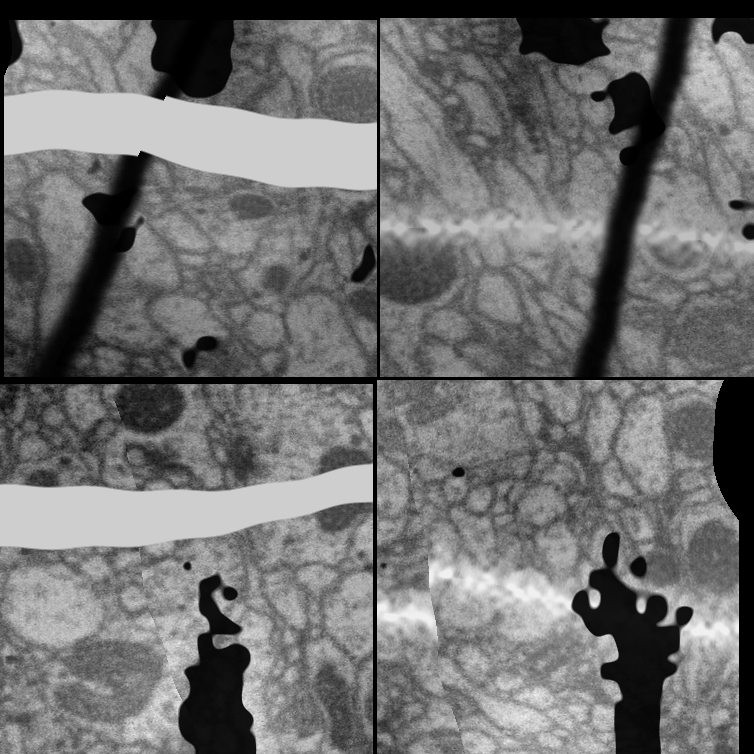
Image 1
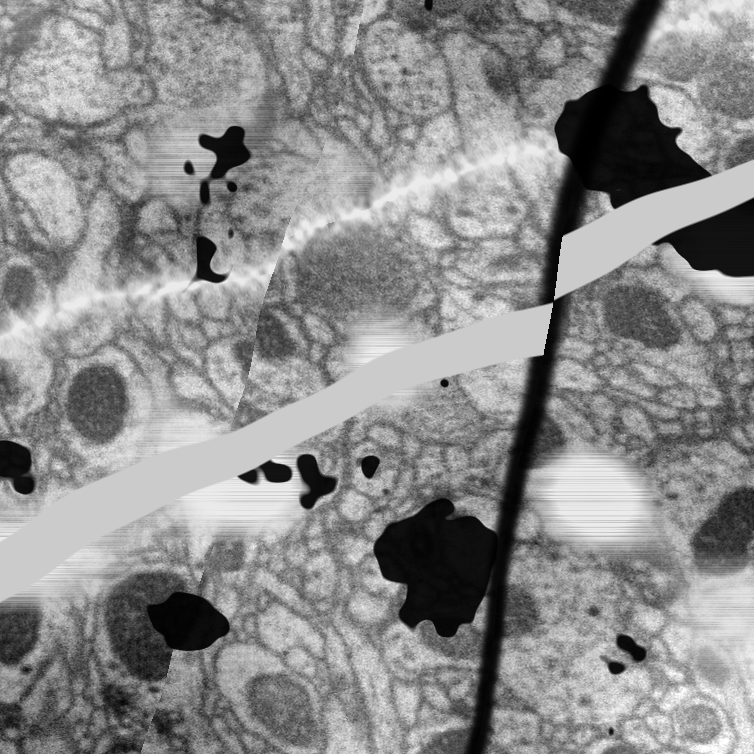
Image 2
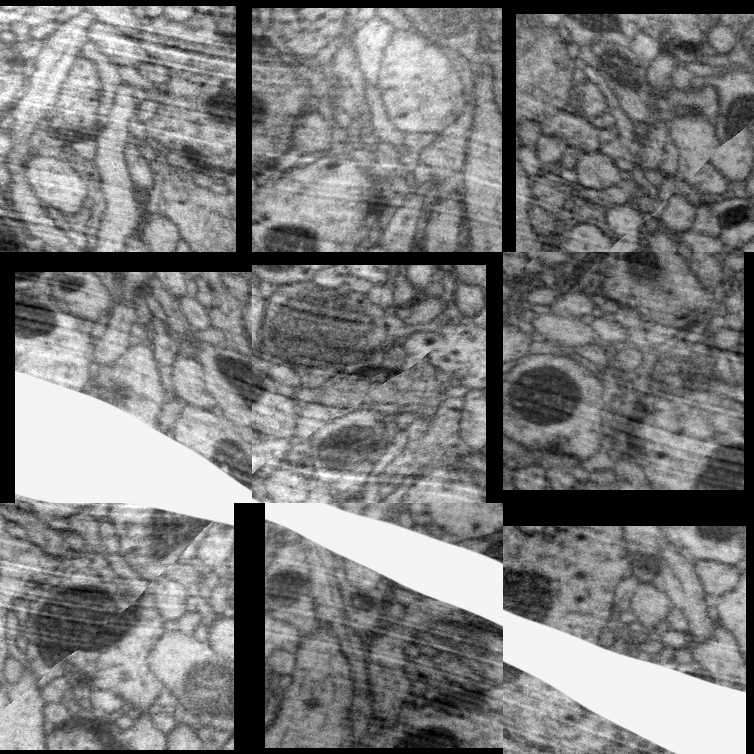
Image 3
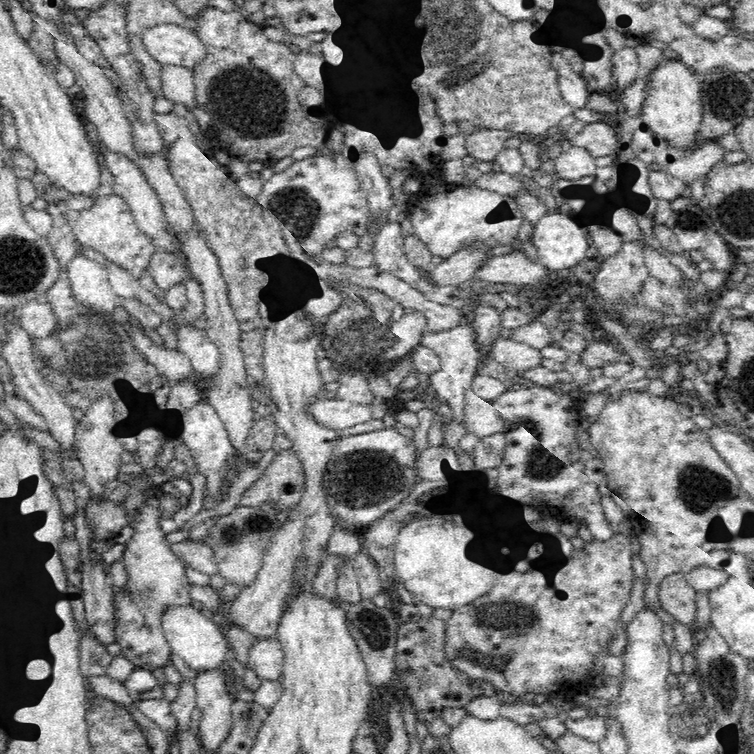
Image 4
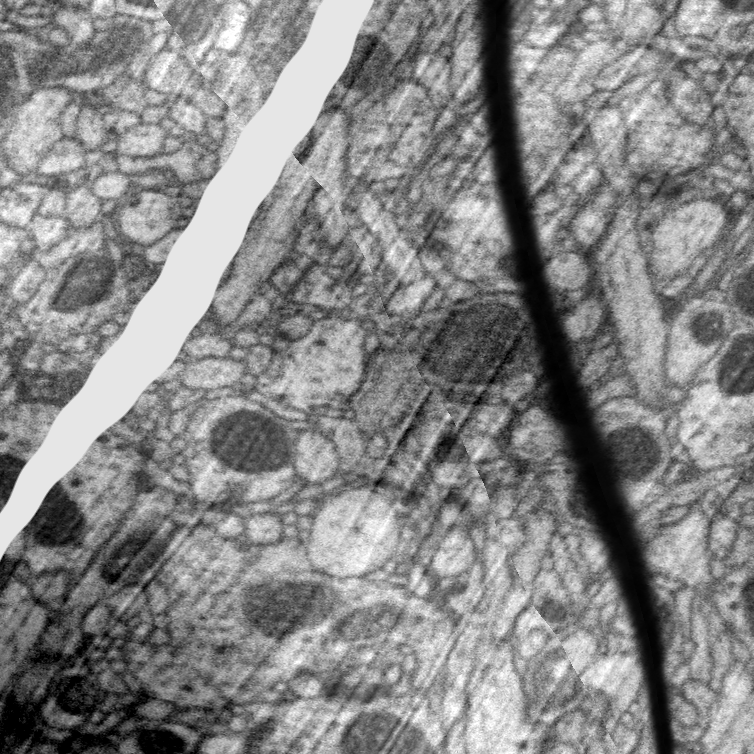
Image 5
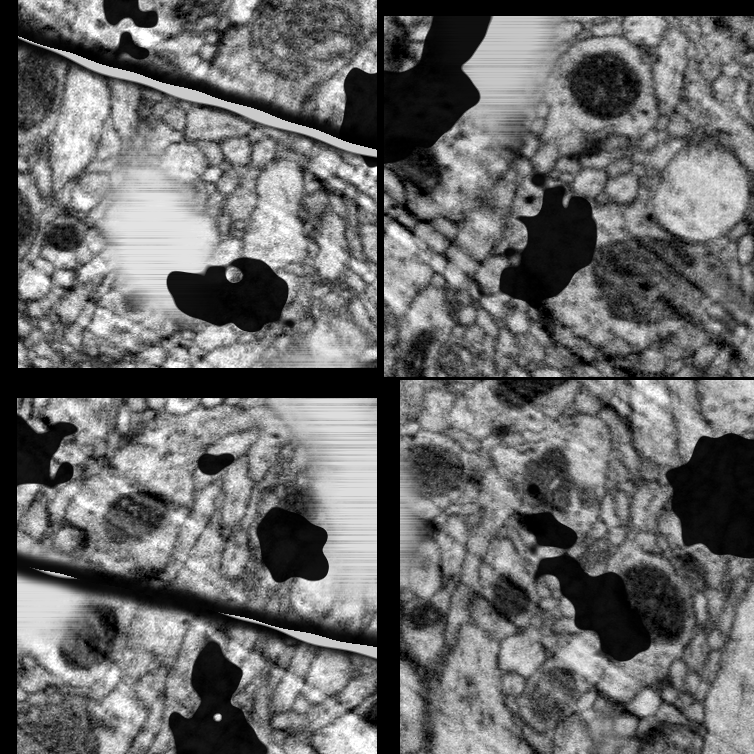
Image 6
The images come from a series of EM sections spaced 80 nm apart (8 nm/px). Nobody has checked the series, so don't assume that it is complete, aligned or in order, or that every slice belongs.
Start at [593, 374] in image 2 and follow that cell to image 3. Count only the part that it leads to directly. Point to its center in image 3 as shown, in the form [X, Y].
[568, 332]

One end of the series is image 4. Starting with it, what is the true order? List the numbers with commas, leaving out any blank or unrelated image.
4, 1, 6, 3, 5, 2

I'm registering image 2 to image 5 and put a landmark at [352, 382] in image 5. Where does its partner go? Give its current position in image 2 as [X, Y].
[481, 395]

